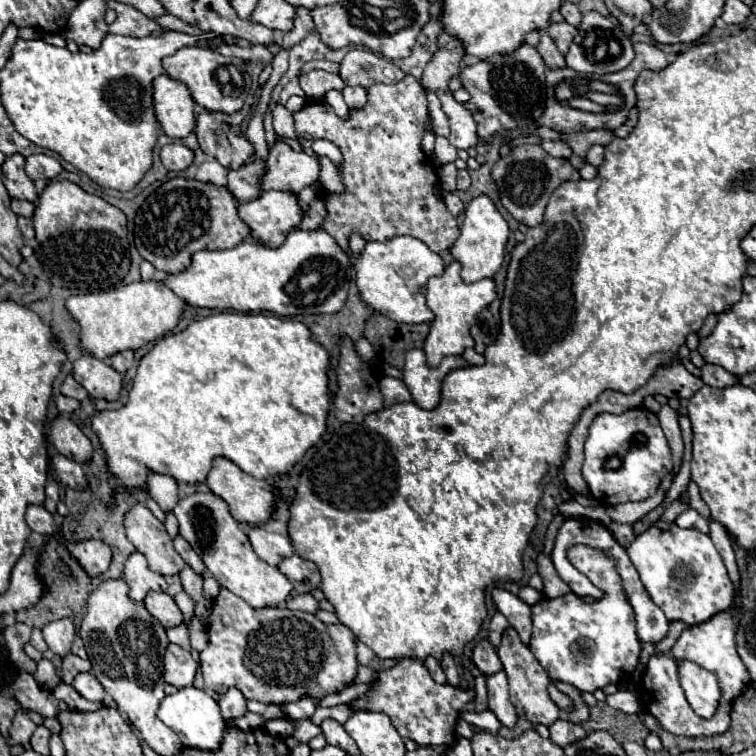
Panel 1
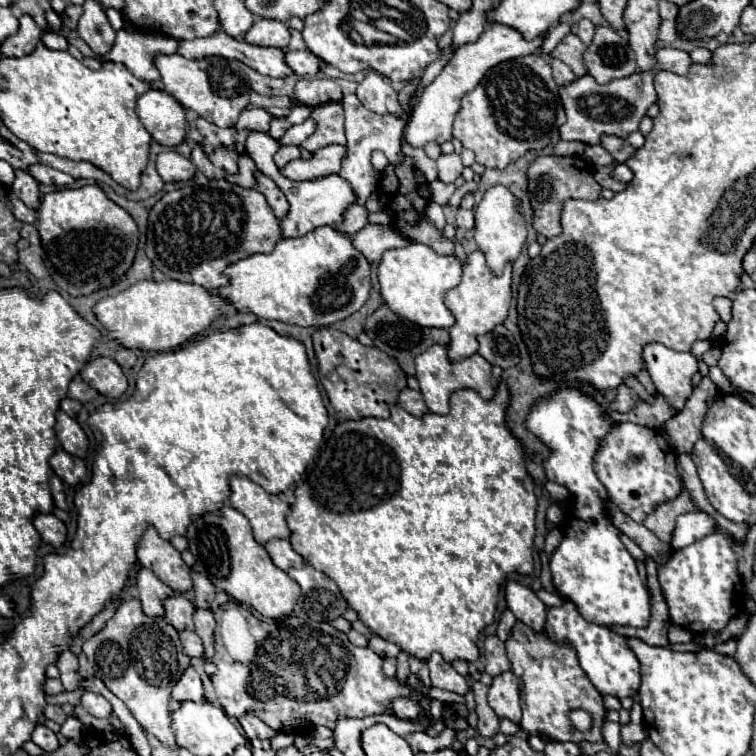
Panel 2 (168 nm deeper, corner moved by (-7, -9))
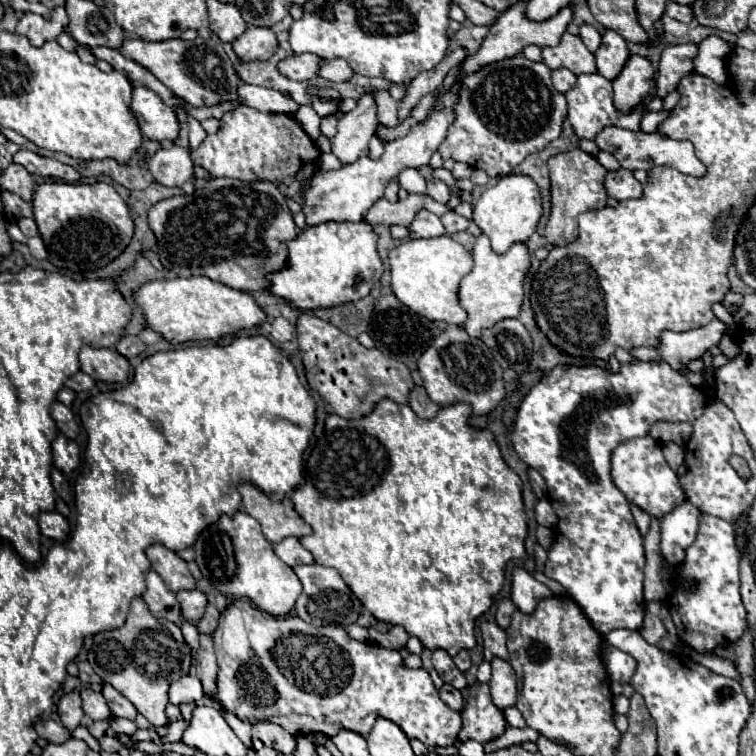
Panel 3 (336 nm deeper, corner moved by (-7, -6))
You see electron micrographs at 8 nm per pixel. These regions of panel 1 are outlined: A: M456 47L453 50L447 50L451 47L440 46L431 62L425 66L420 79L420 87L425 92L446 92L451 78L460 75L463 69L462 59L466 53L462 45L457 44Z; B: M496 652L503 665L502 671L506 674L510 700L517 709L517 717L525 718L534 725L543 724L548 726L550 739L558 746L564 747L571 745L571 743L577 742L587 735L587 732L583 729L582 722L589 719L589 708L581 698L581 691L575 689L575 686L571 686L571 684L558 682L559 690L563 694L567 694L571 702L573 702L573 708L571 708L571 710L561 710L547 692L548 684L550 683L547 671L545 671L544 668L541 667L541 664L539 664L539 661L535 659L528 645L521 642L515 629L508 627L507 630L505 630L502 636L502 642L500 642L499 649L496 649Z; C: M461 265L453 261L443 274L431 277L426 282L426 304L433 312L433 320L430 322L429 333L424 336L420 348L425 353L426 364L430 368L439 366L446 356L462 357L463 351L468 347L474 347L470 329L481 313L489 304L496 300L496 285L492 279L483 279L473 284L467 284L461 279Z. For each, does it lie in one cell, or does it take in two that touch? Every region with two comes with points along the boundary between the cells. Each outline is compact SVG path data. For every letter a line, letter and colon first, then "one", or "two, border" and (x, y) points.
A: one
B: two, border (581, 724), (559, 718), (549, 727)
C: one

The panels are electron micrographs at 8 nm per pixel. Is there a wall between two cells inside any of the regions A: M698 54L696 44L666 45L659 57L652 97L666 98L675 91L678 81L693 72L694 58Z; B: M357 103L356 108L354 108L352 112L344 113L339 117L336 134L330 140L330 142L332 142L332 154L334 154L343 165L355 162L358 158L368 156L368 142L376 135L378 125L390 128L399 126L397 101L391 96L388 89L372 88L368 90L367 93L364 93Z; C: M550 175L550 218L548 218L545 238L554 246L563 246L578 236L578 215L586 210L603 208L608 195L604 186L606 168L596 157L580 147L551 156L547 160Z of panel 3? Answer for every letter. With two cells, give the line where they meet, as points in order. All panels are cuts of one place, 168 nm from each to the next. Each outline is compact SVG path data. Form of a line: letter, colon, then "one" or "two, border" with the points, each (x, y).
A: one
B: two, border (367, 92), (373, 99), (376, 108), (376, 118), (379, 124)
C: one

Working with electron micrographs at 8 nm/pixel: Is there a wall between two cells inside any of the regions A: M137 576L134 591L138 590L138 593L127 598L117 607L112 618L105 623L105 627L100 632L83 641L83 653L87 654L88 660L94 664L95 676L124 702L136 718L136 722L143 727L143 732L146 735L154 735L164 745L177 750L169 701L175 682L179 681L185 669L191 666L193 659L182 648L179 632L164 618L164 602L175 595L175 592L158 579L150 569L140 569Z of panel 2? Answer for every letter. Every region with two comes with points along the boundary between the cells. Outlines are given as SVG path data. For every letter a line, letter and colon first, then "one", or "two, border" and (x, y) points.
A: two, border (135, 595), (144, 613), (149, 616), (163, 617)

